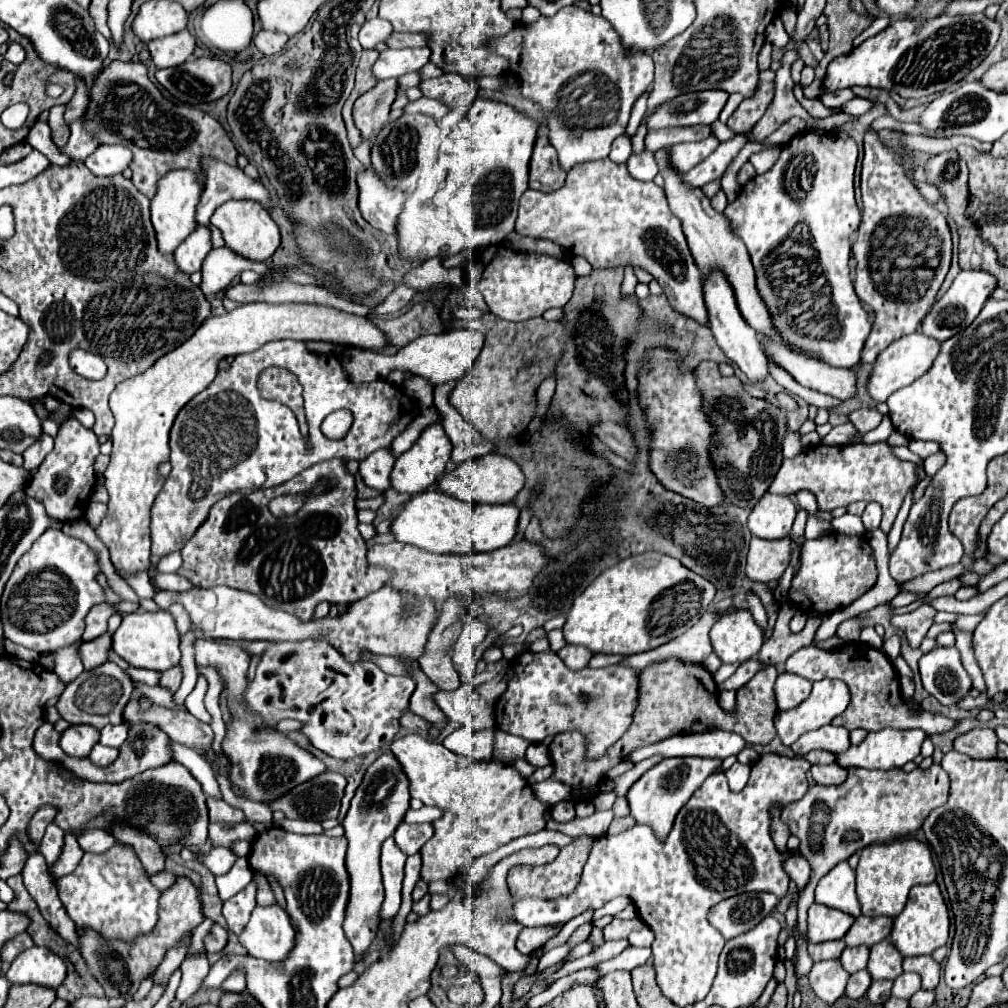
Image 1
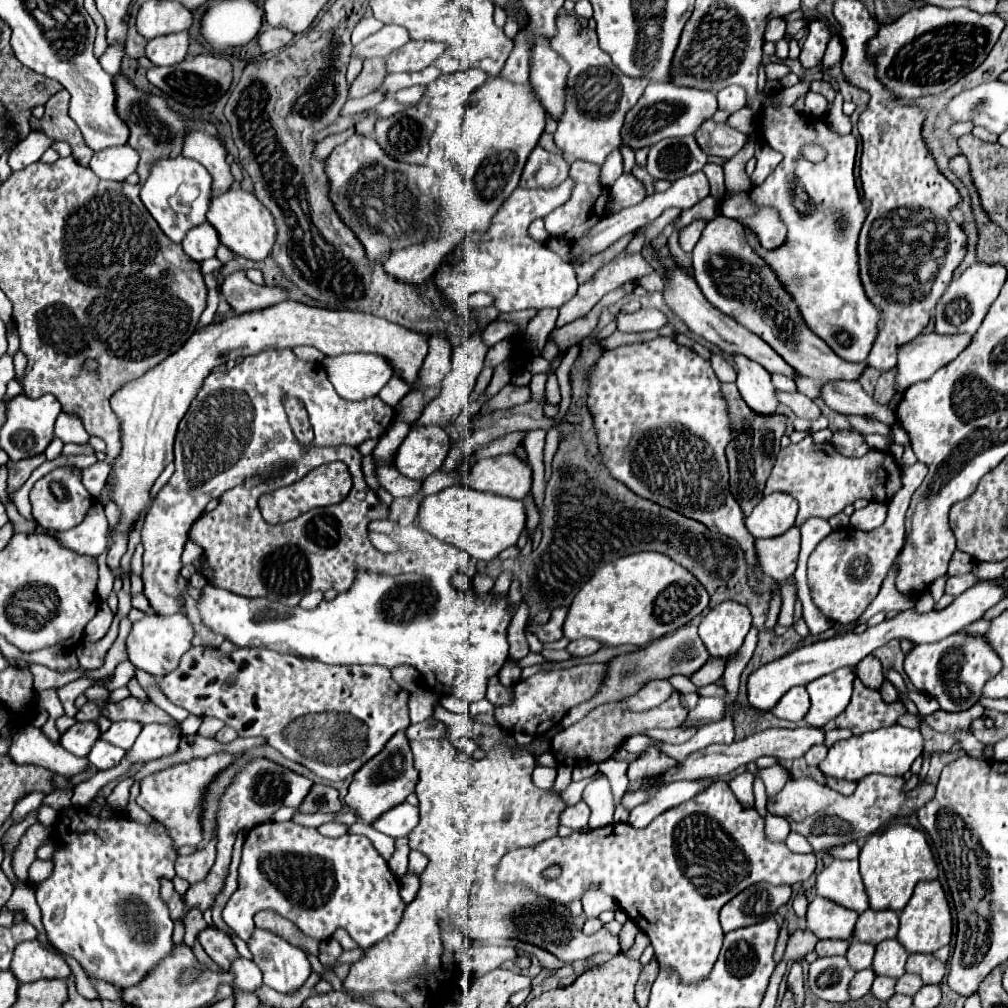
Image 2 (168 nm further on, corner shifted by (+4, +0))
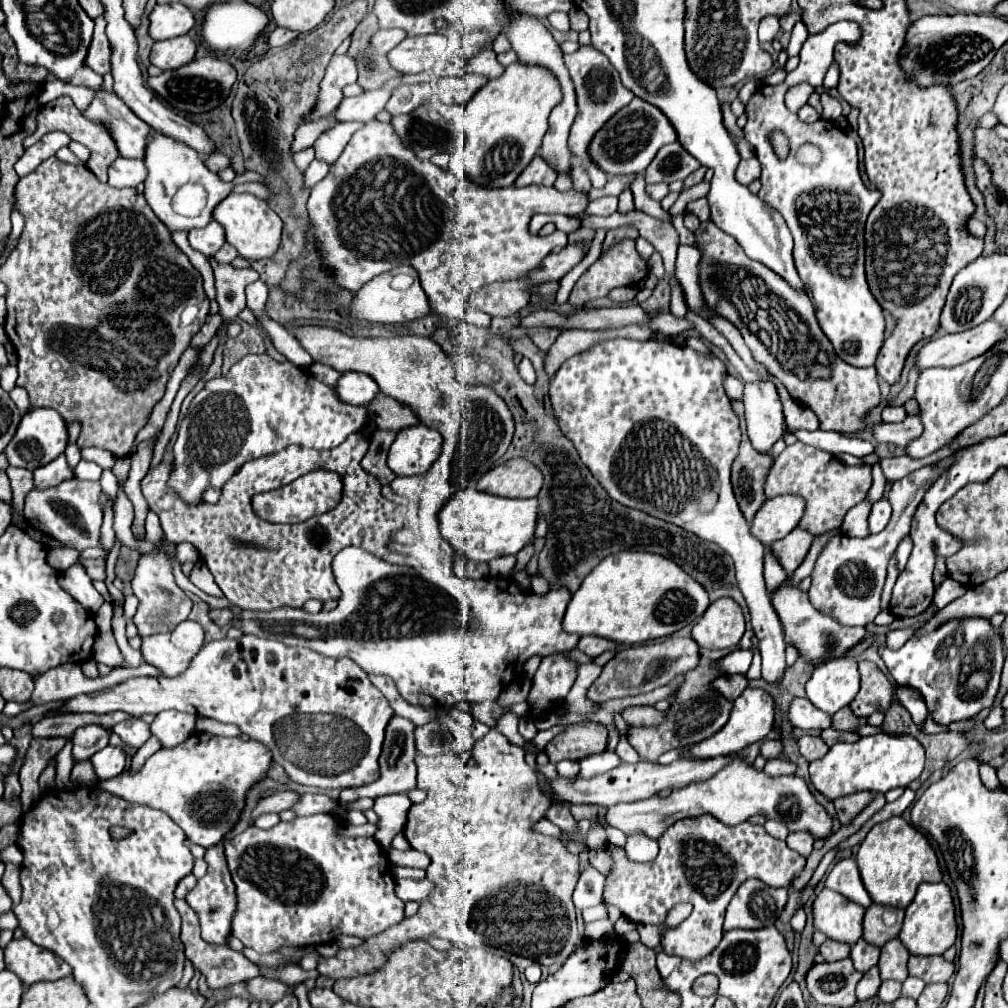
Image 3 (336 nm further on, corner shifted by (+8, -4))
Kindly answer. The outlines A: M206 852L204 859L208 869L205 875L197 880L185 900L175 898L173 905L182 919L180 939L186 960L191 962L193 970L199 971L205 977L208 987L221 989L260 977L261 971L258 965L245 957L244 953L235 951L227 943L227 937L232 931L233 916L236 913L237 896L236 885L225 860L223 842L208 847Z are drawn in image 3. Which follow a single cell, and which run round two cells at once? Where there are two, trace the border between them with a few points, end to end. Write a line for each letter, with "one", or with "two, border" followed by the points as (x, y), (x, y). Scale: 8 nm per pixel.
A: two, border (186, 899), (186, 903), (198, 918), (200, 936), (211, 944), (227, 945)

